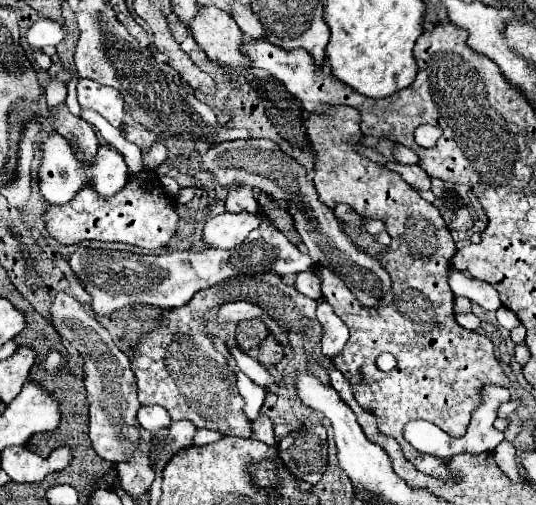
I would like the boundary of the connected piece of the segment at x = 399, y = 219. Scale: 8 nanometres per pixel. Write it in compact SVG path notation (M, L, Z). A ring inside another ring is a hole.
M331 108L331 112L325 112L325 116L315 116L311 114L307 122L307 132L309 140L315 148L317 162L313 166L315 178L313 184L322 203L334 209L337 204L349 204L357 214L365 218L375 218L385 222L385 230L391 236L391 246L381 254L381 266L389 272L391 276L391 290L387 296L383 296L373 308L365 308L359 304L359 300L353 296L353 292L345 286L345 282L327 270L325 266L313 266L313 272L321 280L321 290L323 298L331 304L333 312L349 326L349 340L345 348L331 358L333 366L343 372L343 376L349 380L351 386L359 386L359 406L373 416L377 416L377 422L381 422L381 434L391 436L399 442L403 456L423 474L439 478L439 480L459 480L457 472L451 472L443 460L431 454L417 452L403 440L403 426L411 420L433 420L443 432L447 432L453 438L459 438L465 434L471 412L475 410L475 404L479 404L481 398L481 386L483 384L499 384L499 386L509 386L507 376L501 370L499 360L493 354L493 344L487 336L477 334L473 330L463 330L455 322L453 314L453 302L455 296L447 284L447 276L451 270L449 258L453 252L457 252L453 238L439 214L439 210L423 200L417 190L413 190L399 174L359 156L355 152L355 146L361 144L359 140L363 134L359 132L359 112L355 108ZM391 352L397 356L397 366L391 372L379 372L375 366L375 360L379 354Z

